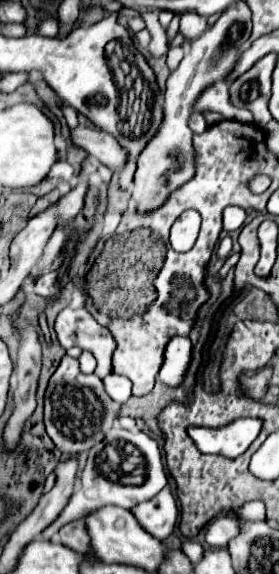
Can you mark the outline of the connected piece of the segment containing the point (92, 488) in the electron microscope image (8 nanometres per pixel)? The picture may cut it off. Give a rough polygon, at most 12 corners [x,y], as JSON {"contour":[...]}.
{"contour":[[113,427],[59,521],[131,507],[165,485],[157,441]]}

